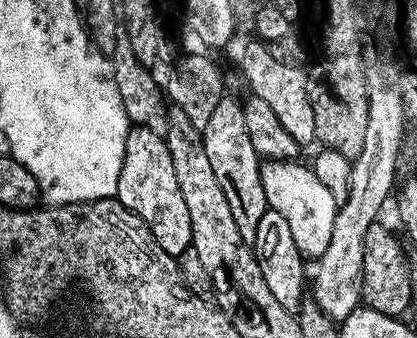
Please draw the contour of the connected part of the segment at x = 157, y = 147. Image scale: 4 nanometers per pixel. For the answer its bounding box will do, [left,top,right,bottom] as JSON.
[116,125,192,256]

